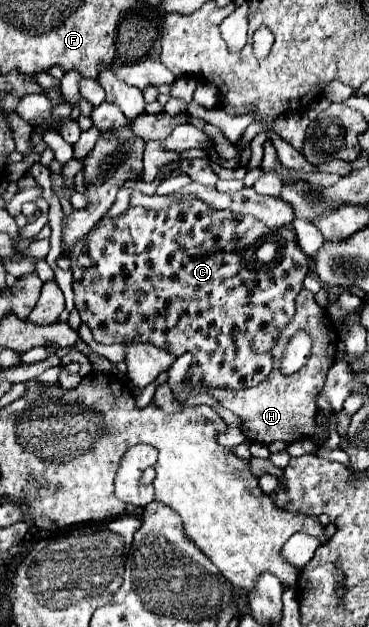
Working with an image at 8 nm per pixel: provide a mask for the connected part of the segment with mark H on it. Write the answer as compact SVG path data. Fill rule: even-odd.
M302 289L296 297L296 315L290 321L288 329L280 335L280 343L274 349L274 369L272 375L260 383L256 389L244 391L216 391L218 401L240 417L240 431L246 435L246 443L262 443L270 445L274 441L300 441L314 437L318 429L318 409L314 403L314 393L318 393L326 381L326 373L334 363L338 347L338 331L336 325L330 321L326 311L316 303L314 295ZM296 331L306 331L312 339L312 355L308 363L294 375L280 373L280 359L282 351L286 349L288 341L294 337Z

